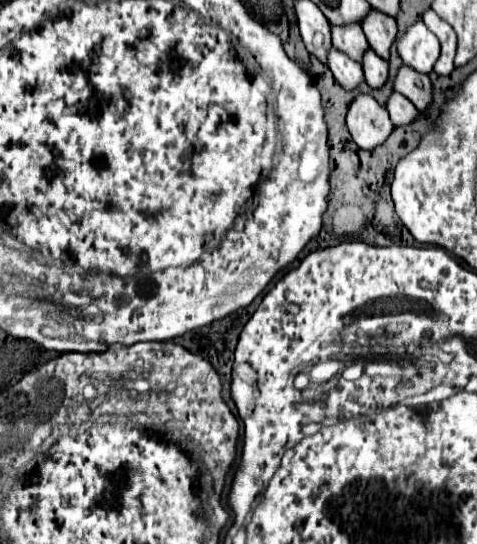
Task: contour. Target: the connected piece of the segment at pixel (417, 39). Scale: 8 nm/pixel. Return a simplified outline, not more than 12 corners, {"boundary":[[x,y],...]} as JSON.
{"boundary":[[417,19],[397,39],[405,65],[429,73],[439,39]]}

